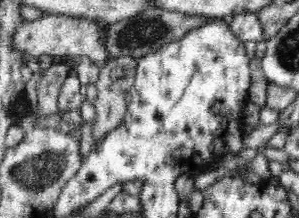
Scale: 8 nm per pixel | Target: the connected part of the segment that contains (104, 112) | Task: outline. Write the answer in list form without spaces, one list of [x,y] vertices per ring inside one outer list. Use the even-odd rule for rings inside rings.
[[[123,55],[110,58],[99,69],[100,75],[95,83],[97,97],[93,102],[95,119],[92,123],[93,139],[96,143],[101,142],[103,136],[122,123],[127,111],[124,95],[134,85],[138,60]]]

